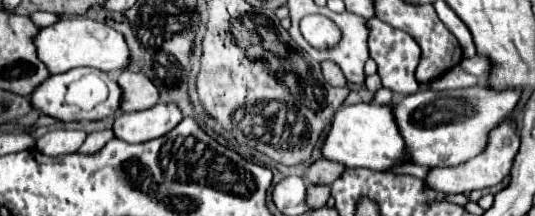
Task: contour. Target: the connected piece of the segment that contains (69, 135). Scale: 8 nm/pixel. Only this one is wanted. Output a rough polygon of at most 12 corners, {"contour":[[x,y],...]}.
{"contour":[[54,129],[37,140],[51,157],[75,153],[87,134]]}

